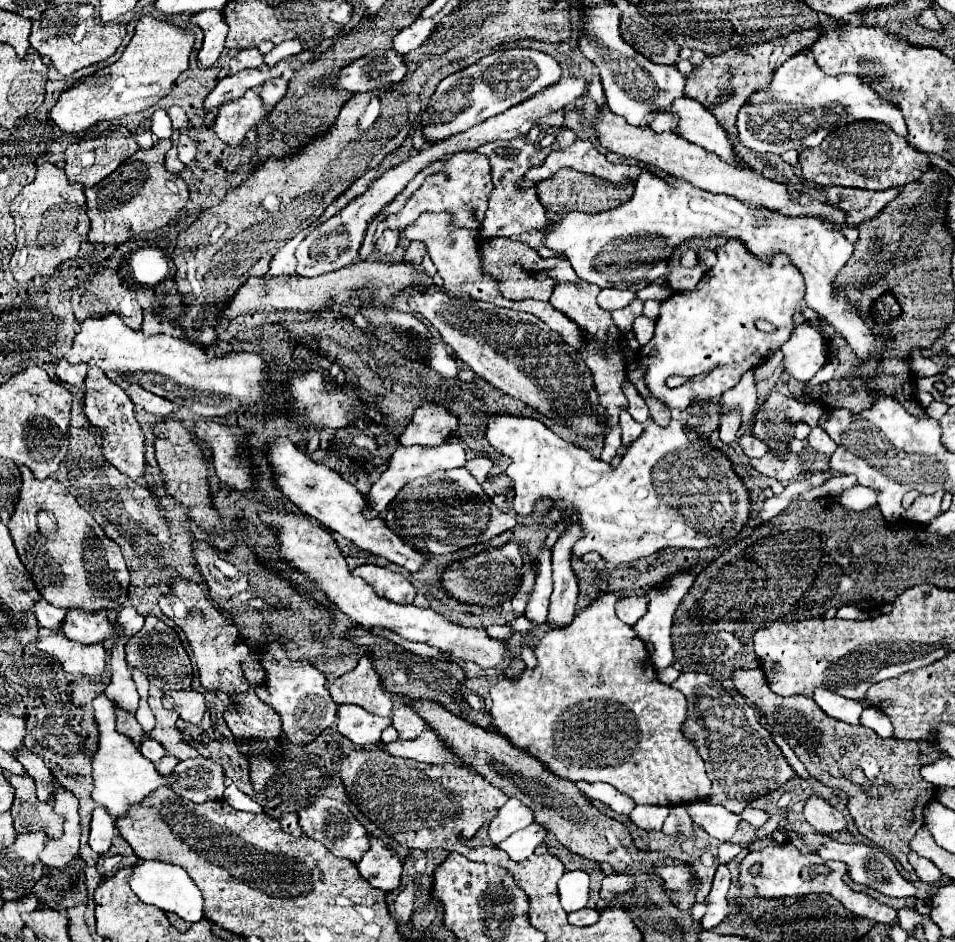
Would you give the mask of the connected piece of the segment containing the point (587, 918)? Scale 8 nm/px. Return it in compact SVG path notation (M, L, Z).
M583 908L569 914L569 922L575 926L591 926L591 924L597 924L599 918L601 918L601 912L595 908Z

